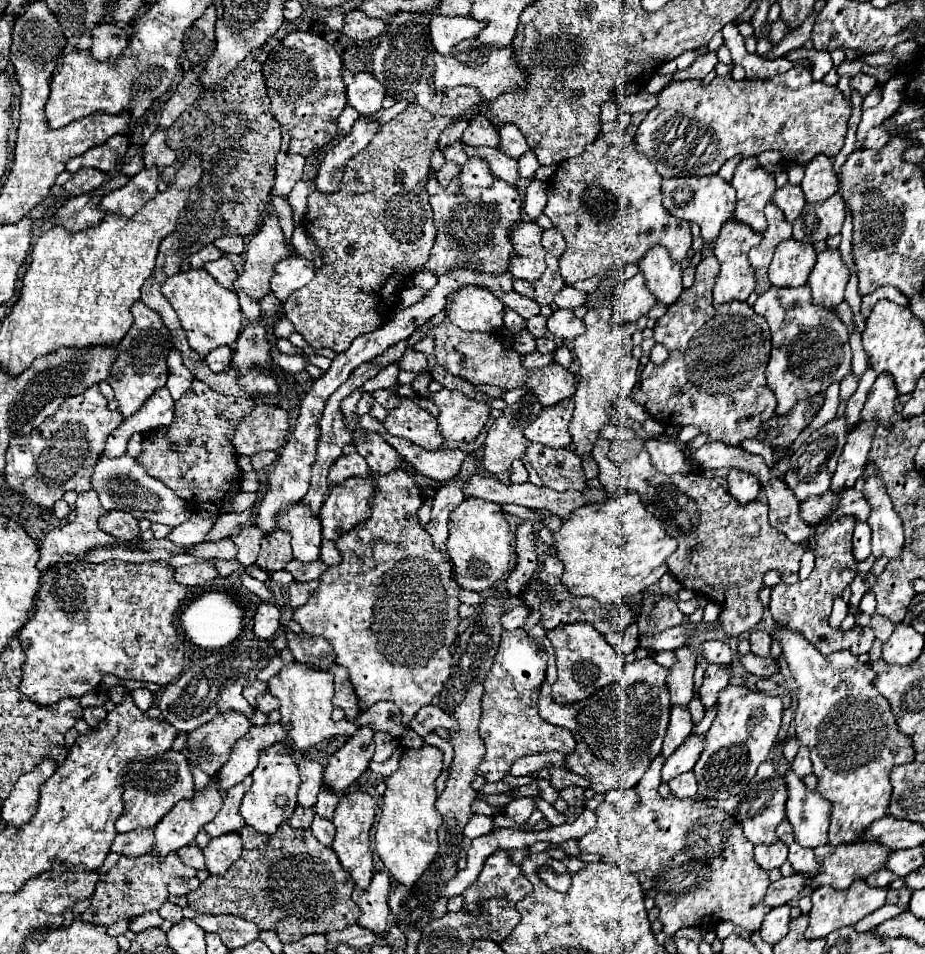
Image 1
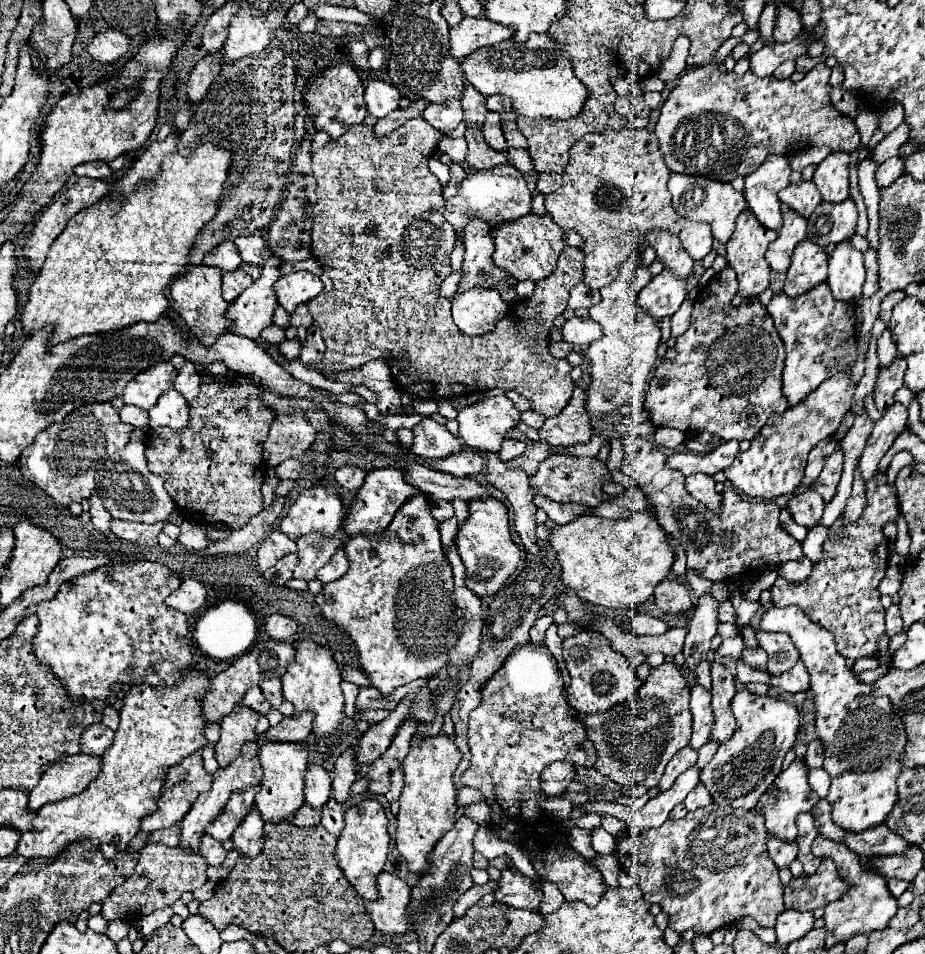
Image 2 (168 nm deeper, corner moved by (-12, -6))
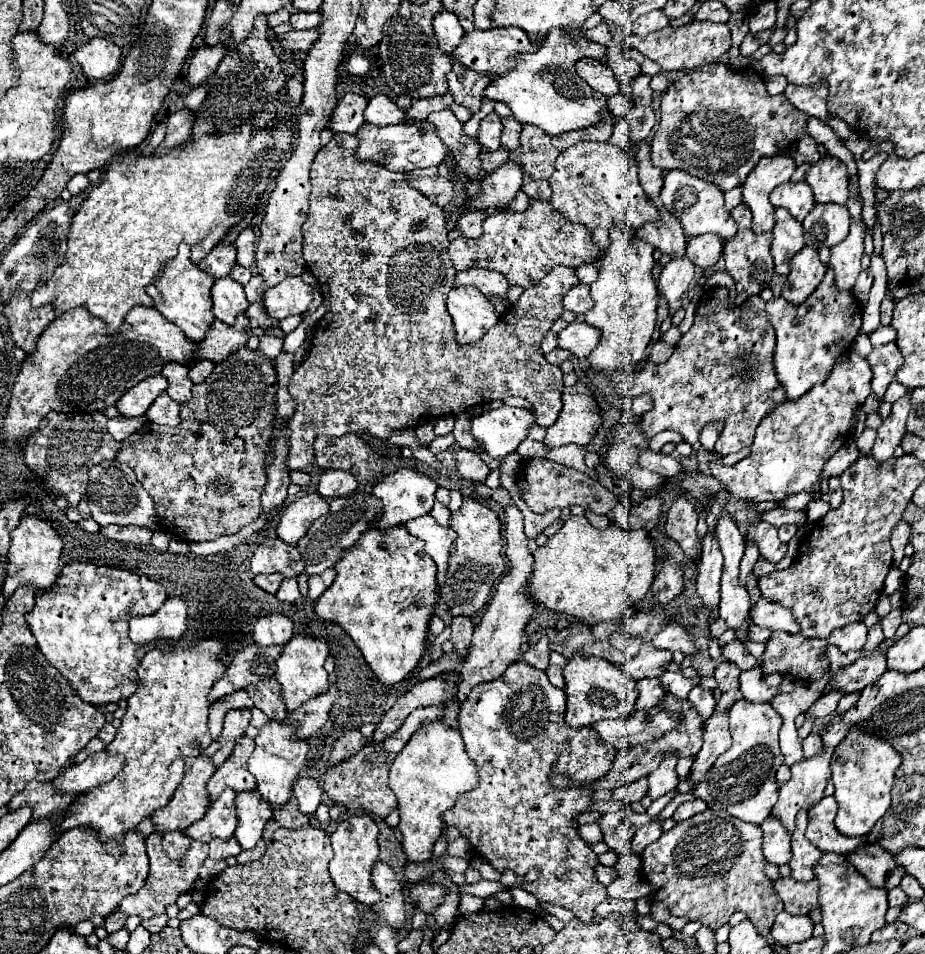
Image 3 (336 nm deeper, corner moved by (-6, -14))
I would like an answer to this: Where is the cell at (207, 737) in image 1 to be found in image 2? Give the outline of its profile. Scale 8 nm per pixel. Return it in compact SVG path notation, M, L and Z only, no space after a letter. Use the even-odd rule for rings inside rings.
M236 706L224 720L222 720L222 730L220 730L220 740L216 742L216 760L218 764L224 768L226 764L230 764L242 744L246 740L254 740L256 738L256 722L258 722L260 714L254 712L248 706Z

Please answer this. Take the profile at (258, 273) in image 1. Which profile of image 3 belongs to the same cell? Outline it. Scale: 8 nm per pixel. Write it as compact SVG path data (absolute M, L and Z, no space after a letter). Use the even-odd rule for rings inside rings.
M246 310L236 316L234 326L220 324L220 320L214 320L214 324L208 330L208 336L198 344L198 358L208 358L214 364L226 360L232 352L238 352L248 344L248 338L252 336L250 318L246 316Z

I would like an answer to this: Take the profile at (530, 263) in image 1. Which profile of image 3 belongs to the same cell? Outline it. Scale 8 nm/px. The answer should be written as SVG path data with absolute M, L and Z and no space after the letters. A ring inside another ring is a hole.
M532 200L526 212L494 212L484 220L484 232L478 240L456 238L450 242L448 254L456 270L486 268L496 270L512 286L528 288L538 284L554 266L580 266L598 258L596 246L590 242L590 232L582 224L572 224L556 214L550 202Z

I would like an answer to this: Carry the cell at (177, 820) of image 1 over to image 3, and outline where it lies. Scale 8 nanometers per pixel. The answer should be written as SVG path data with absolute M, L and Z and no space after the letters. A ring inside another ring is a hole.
M248 736L236 740L230 758L220 768L216 768L214 776L206 786L212 802L220 796L224 788L232 788L234 792L248 792L256 788L256 778L248 772L248 764L246 764L252 750L254 750L254 740L250 740Z

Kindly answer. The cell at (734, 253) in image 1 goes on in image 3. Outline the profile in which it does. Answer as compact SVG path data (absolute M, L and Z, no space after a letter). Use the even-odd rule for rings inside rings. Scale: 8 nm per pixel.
M740 204L732 210L732 216L738 224L738 232L732 240L728 240L724 244L724 262L726 262L726 272L734 278L736 282L736 298L734 298L734 304L740 306L742 302L746 302L746 298L754 296L754 294L760 294L768 282L770 282L770 276L774 274L774 262L772 262L772 256L770 256L770 242L772 242L772 236L770 234L754 234L752 232L752 212L746 204Z

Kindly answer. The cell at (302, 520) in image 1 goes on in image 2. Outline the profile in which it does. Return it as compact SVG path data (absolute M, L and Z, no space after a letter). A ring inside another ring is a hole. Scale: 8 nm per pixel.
M318 484L300 492L298 500L282 518L280 530L292 540L298 540L300 536L310 532L334 536L334 532L342 524L342 516L344 506L338 494L332 488Z

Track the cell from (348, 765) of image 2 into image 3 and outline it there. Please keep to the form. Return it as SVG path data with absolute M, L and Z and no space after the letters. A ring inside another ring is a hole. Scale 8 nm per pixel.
M350 730L346 732L344 736L340 736L334 744L334 750L330 754L330 760L328 760L328 766L336 766L336 764L342 764L344 760L348 760L350 756L354 756L362 746L368 744L368 738L364 738L360 734L360 730Z

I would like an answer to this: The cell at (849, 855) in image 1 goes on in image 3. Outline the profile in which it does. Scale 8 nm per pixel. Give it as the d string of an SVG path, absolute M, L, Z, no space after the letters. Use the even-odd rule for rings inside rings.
M780 878L774 882L774 890L784 902L784 910L796 916L810 914L816 910L818 904L818 880L810 882L798 882L794 878Z

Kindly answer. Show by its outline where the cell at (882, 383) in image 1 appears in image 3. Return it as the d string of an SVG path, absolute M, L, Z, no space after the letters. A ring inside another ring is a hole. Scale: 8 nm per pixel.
M894 342L878 346L870 352L868 364L874 372L872 378L872 394L878 398L878 402L884 402L884 392L890 386L890 382L896 378L896 372L902 364L902 354Z

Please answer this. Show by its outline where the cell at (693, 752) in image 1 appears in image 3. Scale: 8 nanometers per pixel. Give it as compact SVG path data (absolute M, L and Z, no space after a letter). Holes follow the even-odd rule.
M652 820L650 824L642 826L636 834L634 834L634 840L632 840L632 852L634 854L640 854L650 842L658 840L662 834L662 828L660 828L660 822L658 820Z

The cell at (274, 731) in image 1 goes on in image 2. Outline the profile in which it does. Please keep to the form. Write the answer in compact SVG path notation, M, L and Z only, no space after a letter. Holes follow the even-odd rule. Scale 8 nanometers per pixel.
M302 712L300 716L284 718L278 726L268 728L264 734L260 734L258 736L258 742L262 742L262 740L304 742L308 738L308 734L312 732L312 720L314 720L314 714L312 712Z

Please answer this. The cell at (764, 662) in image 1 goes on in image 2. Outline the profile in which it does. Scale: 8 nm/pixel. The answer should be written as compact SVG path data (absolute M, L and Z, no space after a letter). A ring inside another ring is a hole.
M760 646L744 648L740 654L740 660L752 668L766 668L766 652Z

